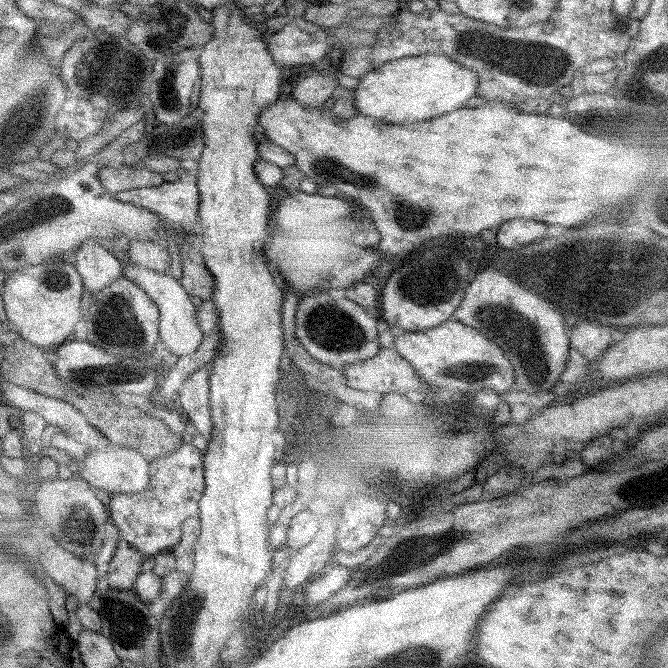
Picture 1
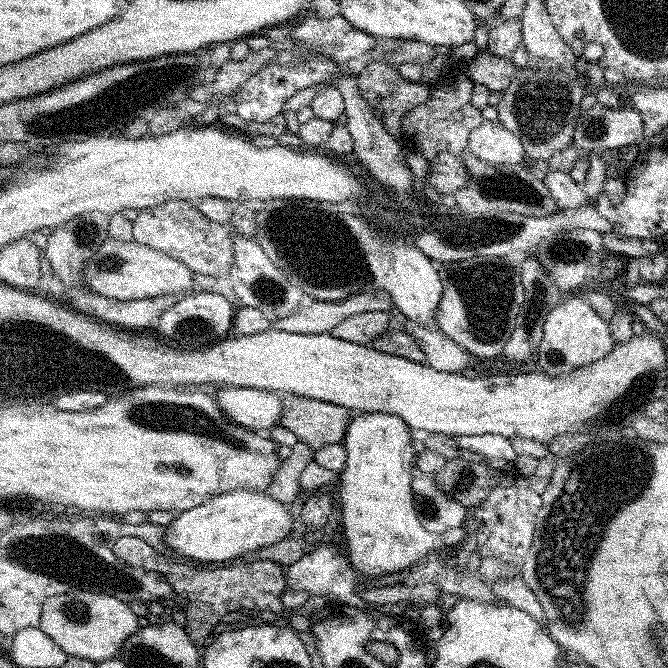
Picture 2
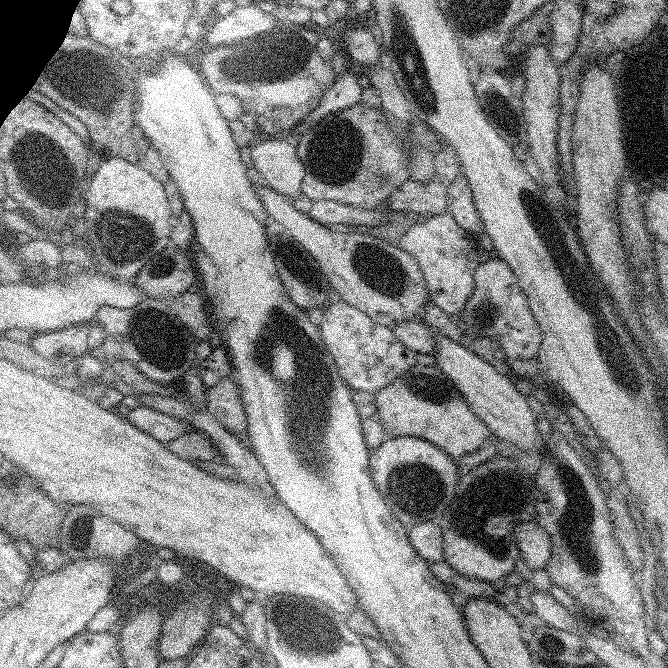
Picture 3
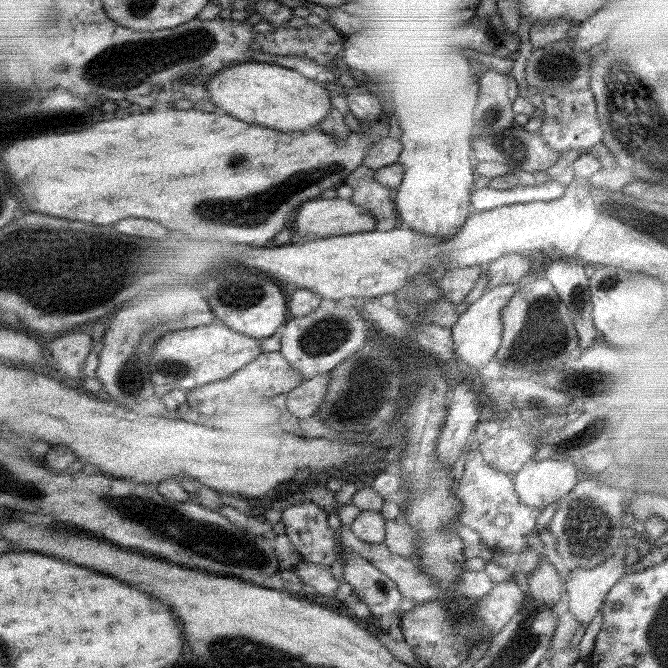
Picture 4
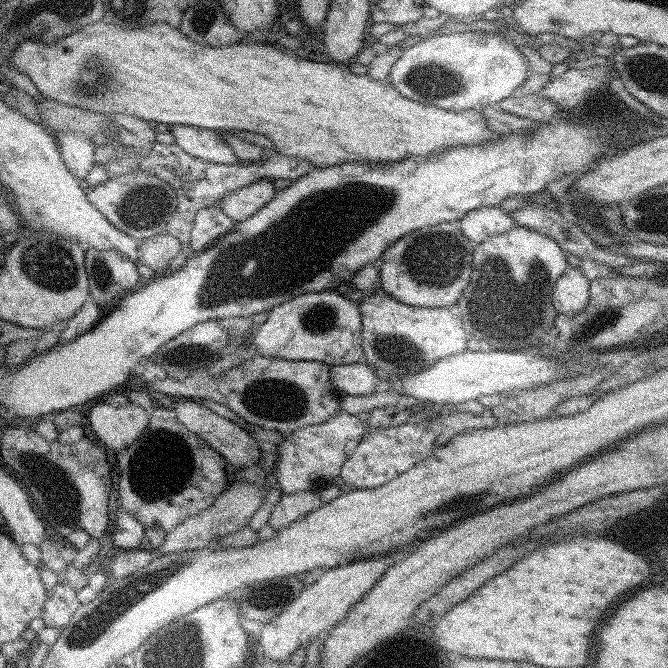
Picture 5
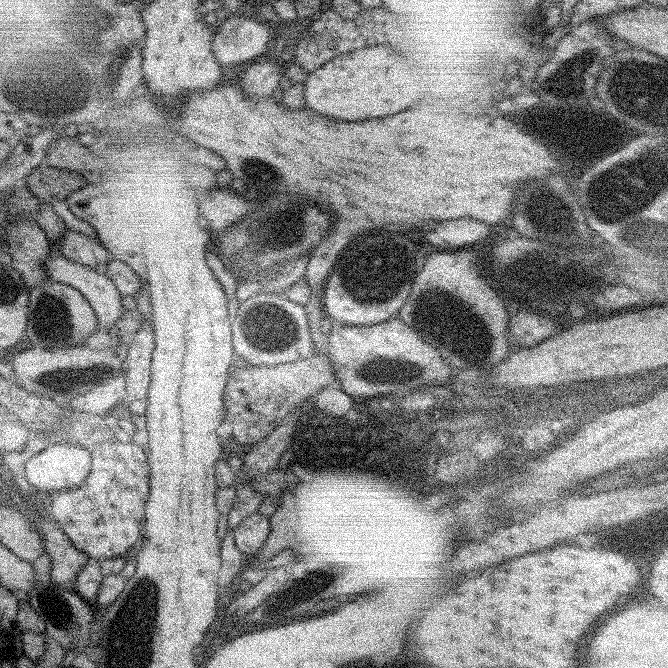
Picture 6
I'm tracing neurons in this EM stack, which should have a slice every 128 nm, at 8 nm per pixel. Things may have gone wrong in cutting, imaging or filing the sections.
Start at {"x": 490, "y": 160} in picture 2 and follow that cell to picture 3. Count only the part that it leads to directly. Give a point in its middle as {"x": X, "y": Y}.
{"x": 277, "y": 161}

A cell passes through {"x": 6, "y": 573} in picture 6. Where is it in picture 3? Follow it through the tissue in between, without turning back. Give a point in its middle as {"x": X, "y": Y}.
{"x": 243, "y": 22}

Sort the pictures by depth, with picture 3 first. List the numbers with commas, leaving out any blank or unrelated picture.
3, 5, 6, 1, 4, 2

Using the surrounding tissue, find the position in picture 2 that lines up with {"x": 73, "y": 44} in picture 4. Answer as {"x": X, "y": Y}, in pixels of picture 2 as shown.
{"x": 15, "y": 580}

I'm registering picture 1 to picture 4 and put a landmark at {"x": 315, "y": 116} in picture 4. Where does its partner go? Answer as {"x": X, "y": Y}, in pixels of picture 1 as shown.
{"x": 352, "y": 116}

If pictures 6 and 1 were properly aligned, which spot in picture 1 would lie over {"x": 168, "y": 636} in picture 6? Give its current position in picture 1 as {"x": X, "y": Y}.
{"x": 219, "y": 630}

